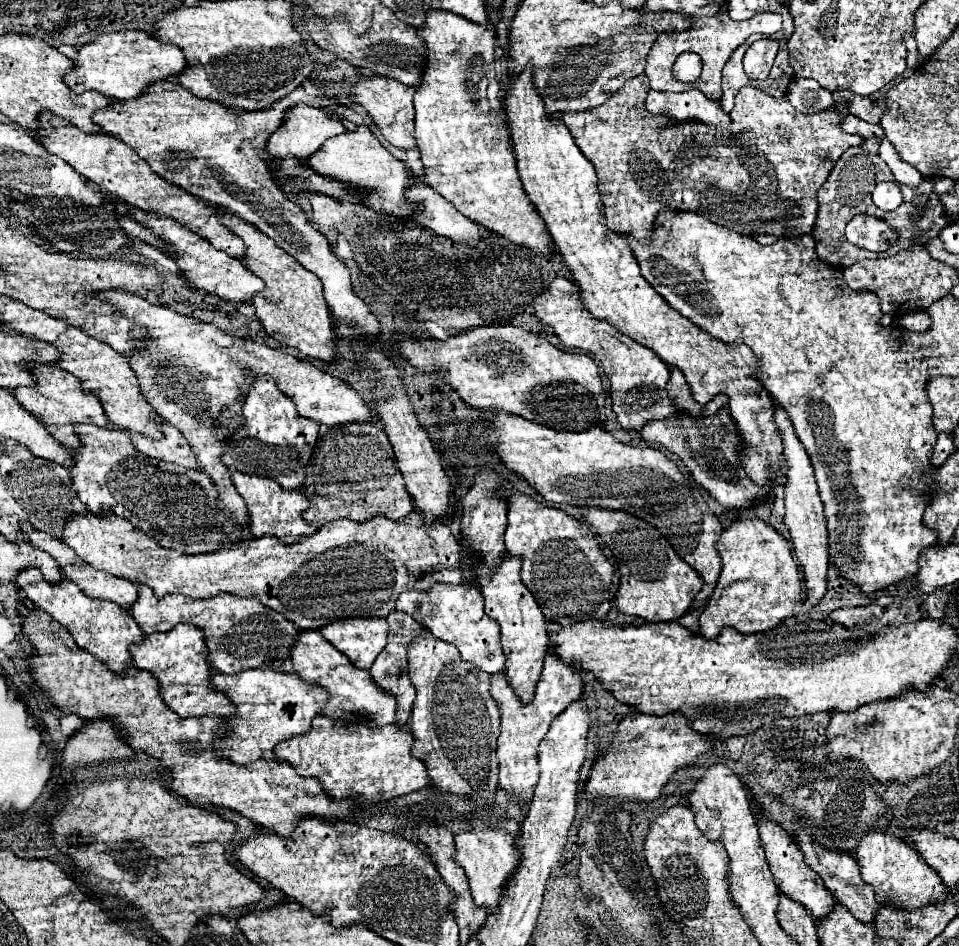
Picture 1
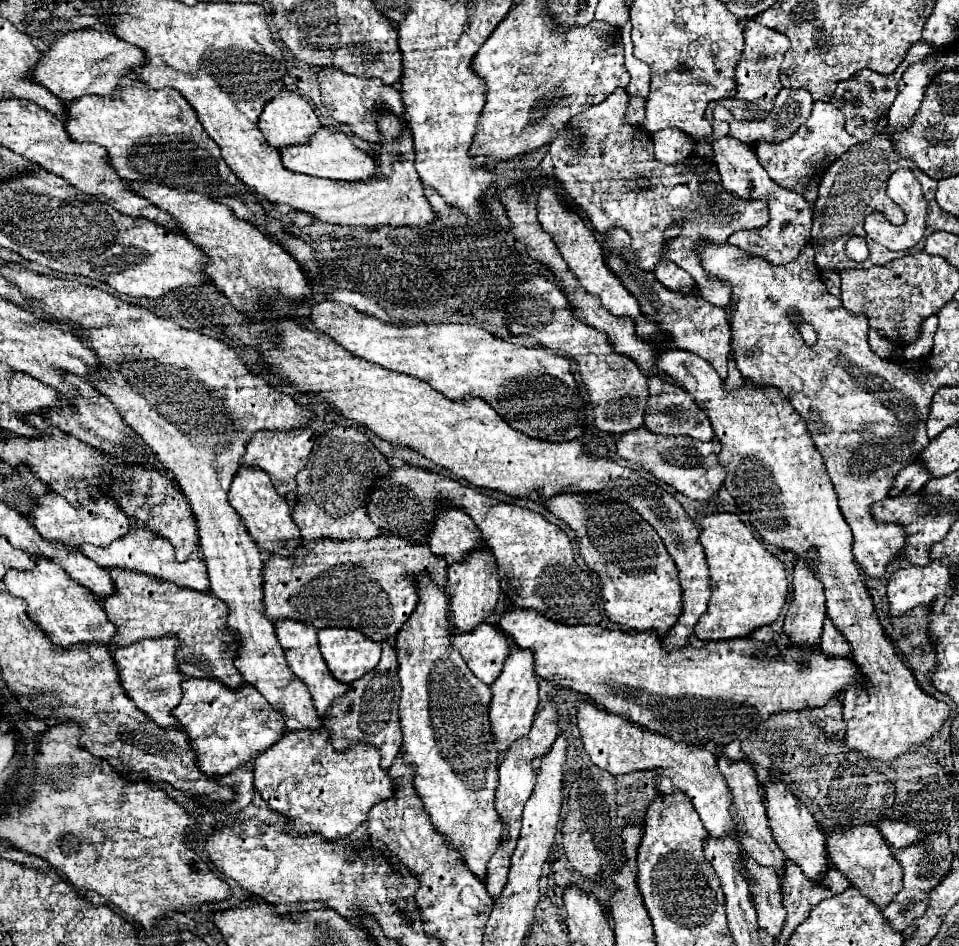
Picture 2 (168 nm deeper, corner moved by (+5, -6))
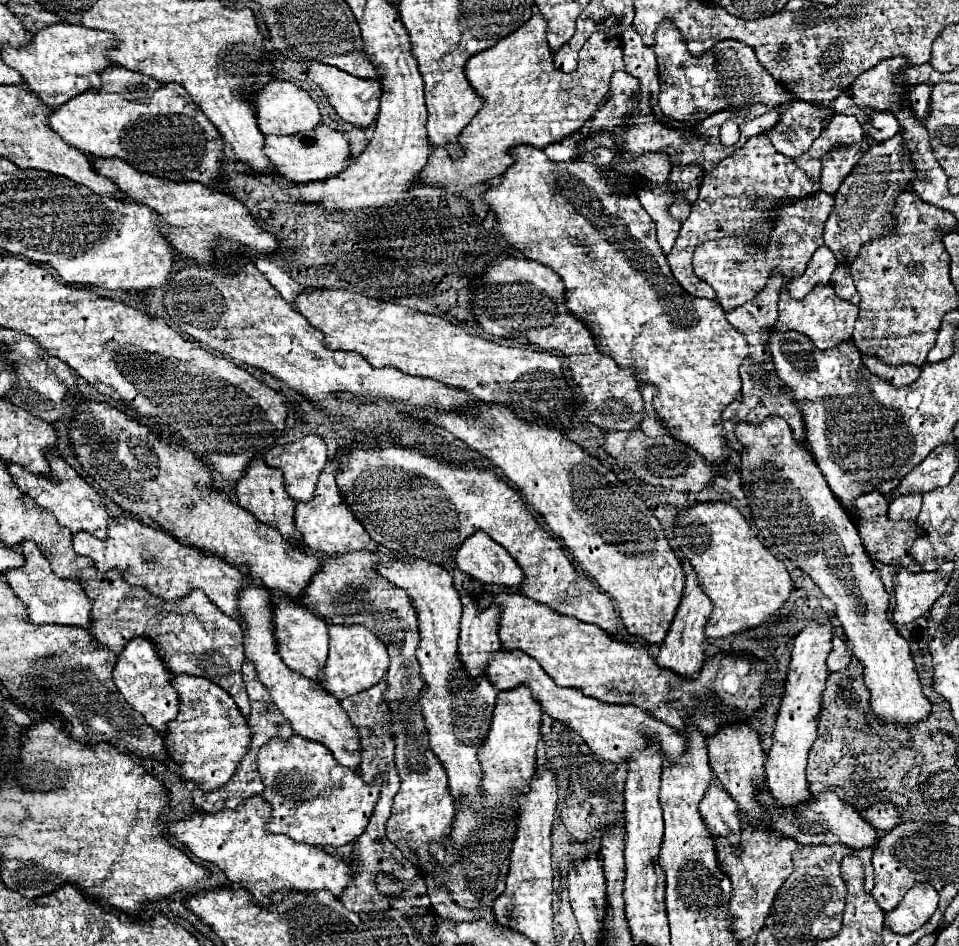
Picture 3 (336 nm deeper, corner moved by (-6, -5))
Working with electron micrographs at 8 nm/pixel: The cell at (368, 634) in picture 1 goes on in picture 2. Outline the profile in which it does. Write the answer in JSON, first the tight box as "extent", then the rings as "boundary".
{"extent":[318,628,380,684],"boundary":[[[322,628],[318,642],[332,676],[346,684],[362,678],[380,662],[380,642],[350,628]]]}

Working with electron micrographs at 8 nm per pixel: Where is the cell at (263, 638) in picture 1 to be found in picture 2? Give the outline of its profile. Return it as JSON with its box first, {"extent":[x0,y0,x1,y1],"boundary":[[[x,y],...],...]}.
{"extent":[102,568,242,686],"boundary":[[[112,568],[110,576],[114,580],[116,592],[102,600],[108,620],[116,624],[118,632],[112,640],[114,646],[128,646],[132,640],[154,638],[174,632],[180,640],[176,650],[176,662],[180,672],[192,678],[218,678],[226,686],[240,686],[242,674],[234,666],[234,654],[240,648],[238,636],[228,630],[228,606],[220,602],[212,592],[196,592],[180,588],[172,582],[162,582],[158,578],[130,572],[122,568]]]}

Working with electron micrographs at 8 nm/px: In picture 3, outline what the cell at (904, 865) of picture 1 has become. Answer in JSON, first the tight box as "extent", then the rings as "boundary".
{"extent":[759,785,877,849],"boundary":[[[763,785],[763,793],[759,793],[759,801],[763,801],[763,805],[767,805],[767,813],[771,813],[773,831],[787,835],[801,845],[841,843],[841,845],[847,845],[853,849],[877,845],[877,831],[851,805],[847,805],[841,797],[835,797],[835,793],[821,793],[819,797],[811,797],[807,803],[785,811],[785,807],[781,807],[781,805],[777,805],[777,801],[773,801],[771,791]]]}

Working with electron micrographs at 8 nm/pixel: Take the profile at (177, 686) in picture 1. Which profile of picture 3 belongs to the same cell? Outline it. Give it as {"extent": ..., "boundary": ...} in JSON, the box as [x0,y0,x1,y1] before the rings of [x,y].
{"extent":[113,637,179,733],"boundary":[[[135,637],[131,639],[123,651],[117,655],[117,663],[113,669],[113,681],[119,689],[119,693],[125,697],[125,701],[145,717],[145,721],[149,725],[155,727],[157,733],[165,733],[167,731],[167,723],[173,721],[177,717],[177,709],[179,709],[179,697],[177,691],[173,689],[173,685],[169,683],[173,675],[165,669],[163,661],[157,655],[155,645],[145,639],[145,637]]]}

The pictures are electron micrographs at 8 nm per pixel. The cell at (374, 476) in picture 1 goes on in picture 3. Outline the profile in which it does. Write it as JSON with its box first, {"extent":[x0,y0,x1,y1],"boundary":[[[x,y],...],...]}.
{"extent":[295,461,377,555],"boundary":[[[329,461],[325,471],[321,473],[319,481],[317,481],[317,489],[315,495],[309,503],[297,503],[295,505],[295,525],[303,535],[303,541],[307,547],[319,551],[319,553],[327,553],[327,555],[343,555],[343,553],[351,553],[351,551],[375,551],[377,545],[375,541],[367,535],[367,531],[363,529],[363,525],[359,521],[355,521],[351,509],[345,505],[337,483],[335,483],[335,473],[337,473],[337,461]]]}

